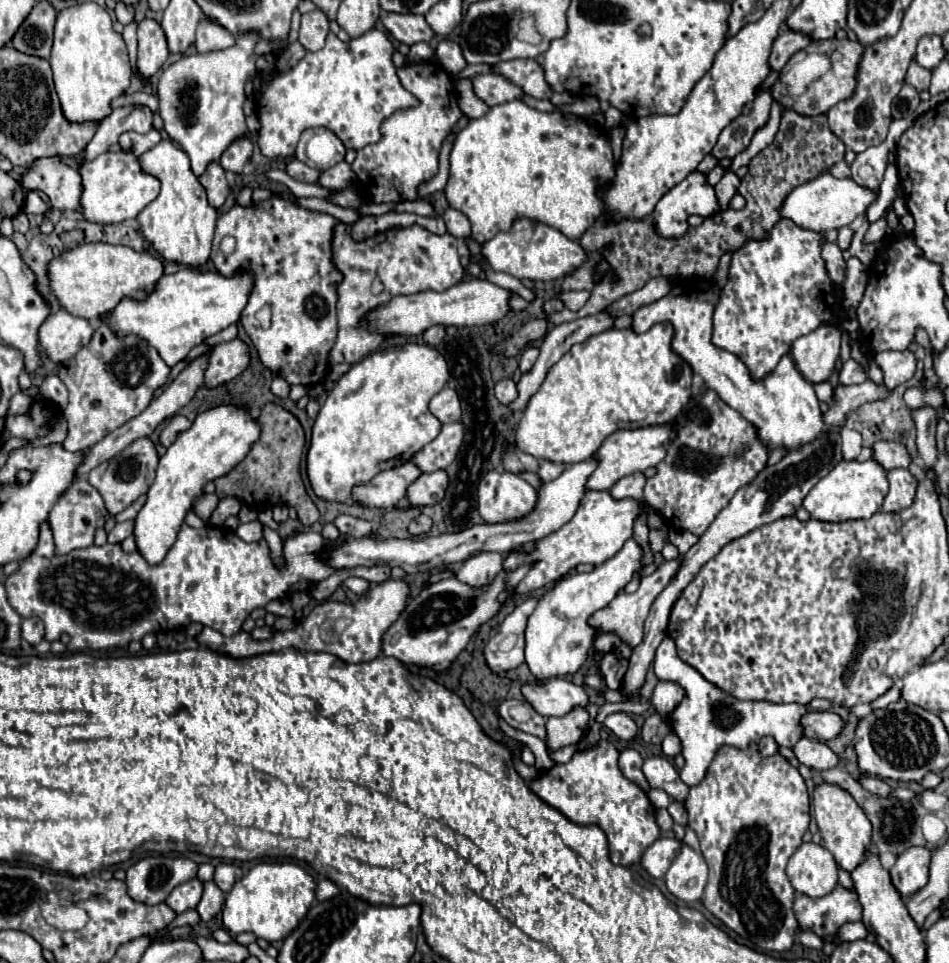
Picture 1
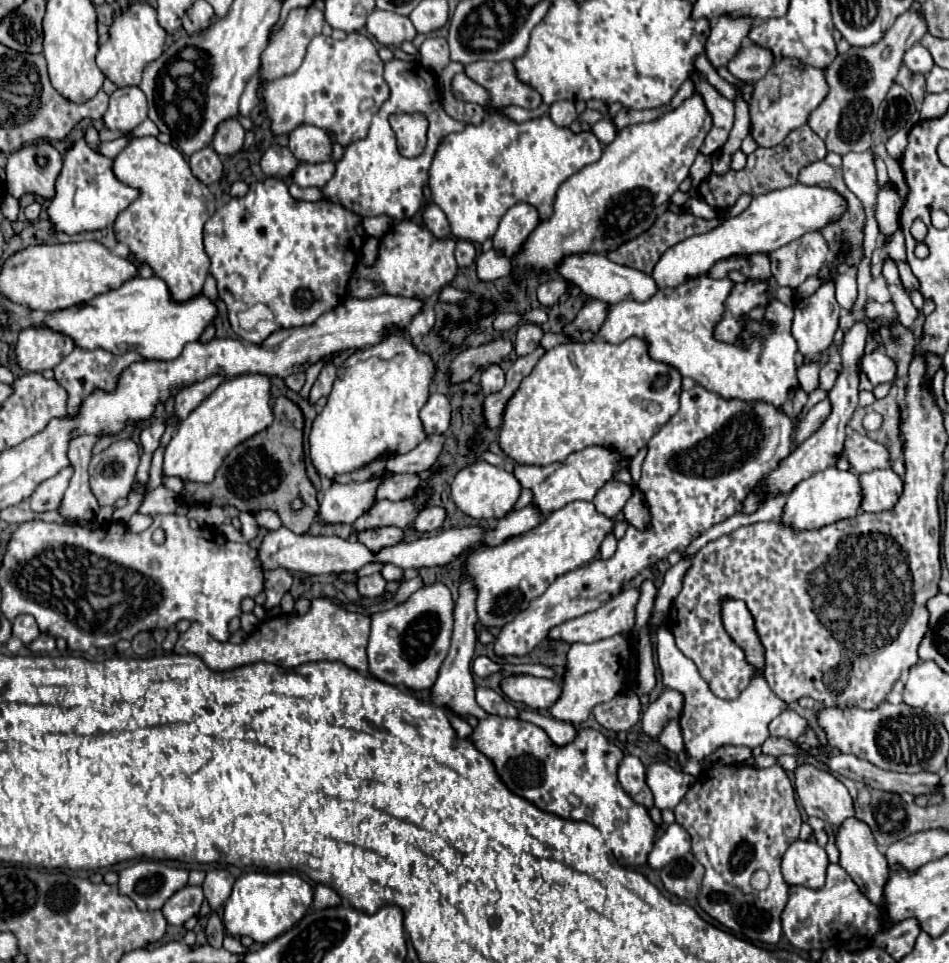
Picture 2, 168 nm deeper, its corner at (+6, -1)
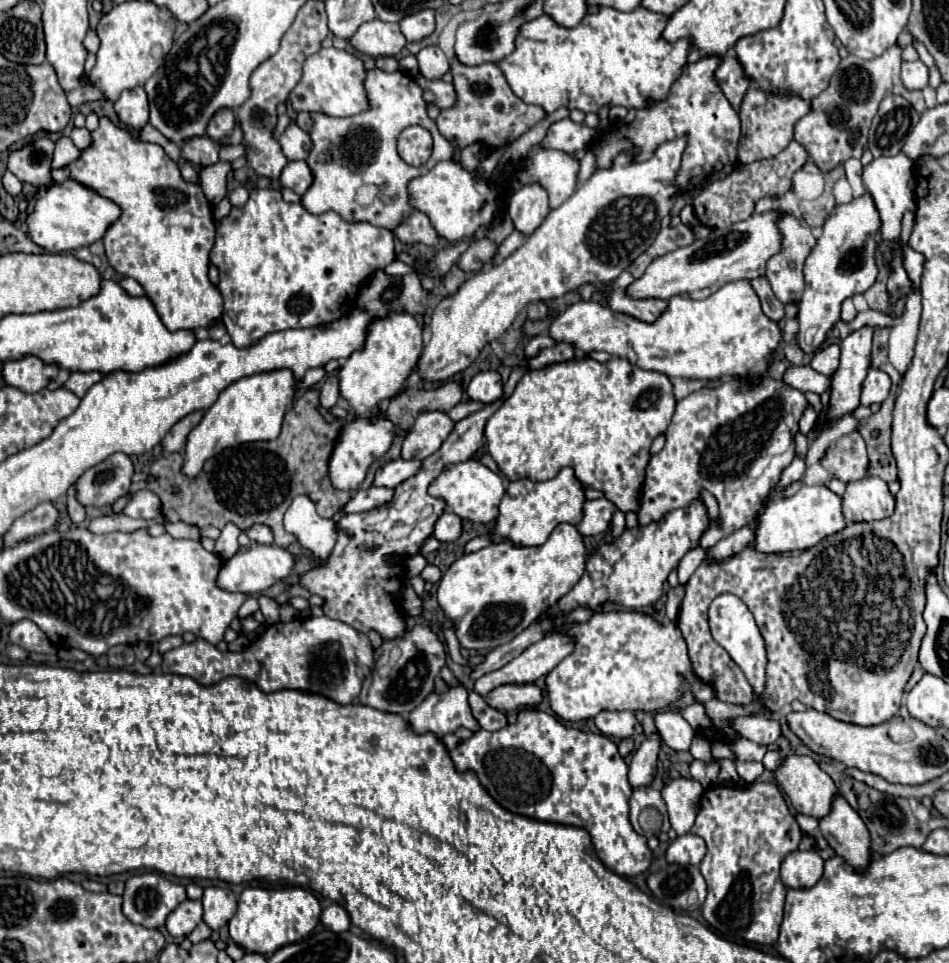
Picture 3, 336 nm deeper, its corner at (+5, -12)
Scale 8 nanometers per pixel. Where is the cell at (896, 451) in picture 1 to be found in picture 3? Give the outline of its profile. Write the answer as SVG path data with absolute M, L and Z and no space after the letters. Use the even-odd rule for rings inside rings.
M858 431L844 435L836 445L828 447L820 465L836 479L850 483L868 477L868 455L864 439Z

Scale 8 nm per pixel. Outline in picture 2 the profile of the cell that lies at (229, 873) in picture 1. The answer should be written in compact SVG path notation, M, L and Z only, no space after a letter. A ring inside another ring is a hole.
M215 868L215 870L207 872L207 878L203 882L203 892L205 892L205 898L213 910L219 908L221 904L225 904L225 900L231 894L233 882L235 882L233 874L229 874L223 868Z

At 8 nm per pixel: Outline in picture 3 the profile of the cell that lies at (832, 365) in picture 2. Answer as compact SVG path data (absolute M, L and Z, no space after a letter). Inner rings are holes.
M800 365L800 367L788 367L782 375L782 381L798 391L814 391L814 393L824 393L826 387L830 387L830 377L816 373L810 365Z

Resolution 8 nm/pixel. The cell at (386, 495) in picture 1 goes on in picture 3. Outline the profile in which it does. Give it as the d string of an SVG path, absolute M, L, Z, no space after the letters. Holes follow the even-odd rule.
M306 495L296 497L288 507L284 515L284 529L296 537L302 549L310 551L310 555L322 563L328 559L338 537L336 523L320 517Z

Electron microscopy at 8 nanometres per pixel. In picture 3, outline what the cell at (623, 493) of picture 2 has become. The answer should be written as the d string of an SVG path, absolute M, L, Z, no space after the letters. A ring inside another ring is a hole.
M606 497L596 499L596 501L586 501L584 505L584 515L582 521L576 525L580 535L598 535L604 533L612 521L616 507L612 501Z

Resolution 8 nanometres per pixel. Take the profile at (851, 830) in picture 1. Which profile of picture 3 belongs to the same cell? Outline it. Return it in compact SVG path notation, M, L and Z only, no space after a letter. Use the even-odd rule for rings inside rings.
M790 755L790 757L784 757L784 761L772 771L774 773L774 779L776 783L784 789L786 797L790 799L792 807L798 811L798 813L804 813L804 815L810 815L810 817L826 817L830 813L830 807L832 807L832 799L836 795L836 785L834 781L830 779L828 773L824 773L818 763L808 757L808 755Z

